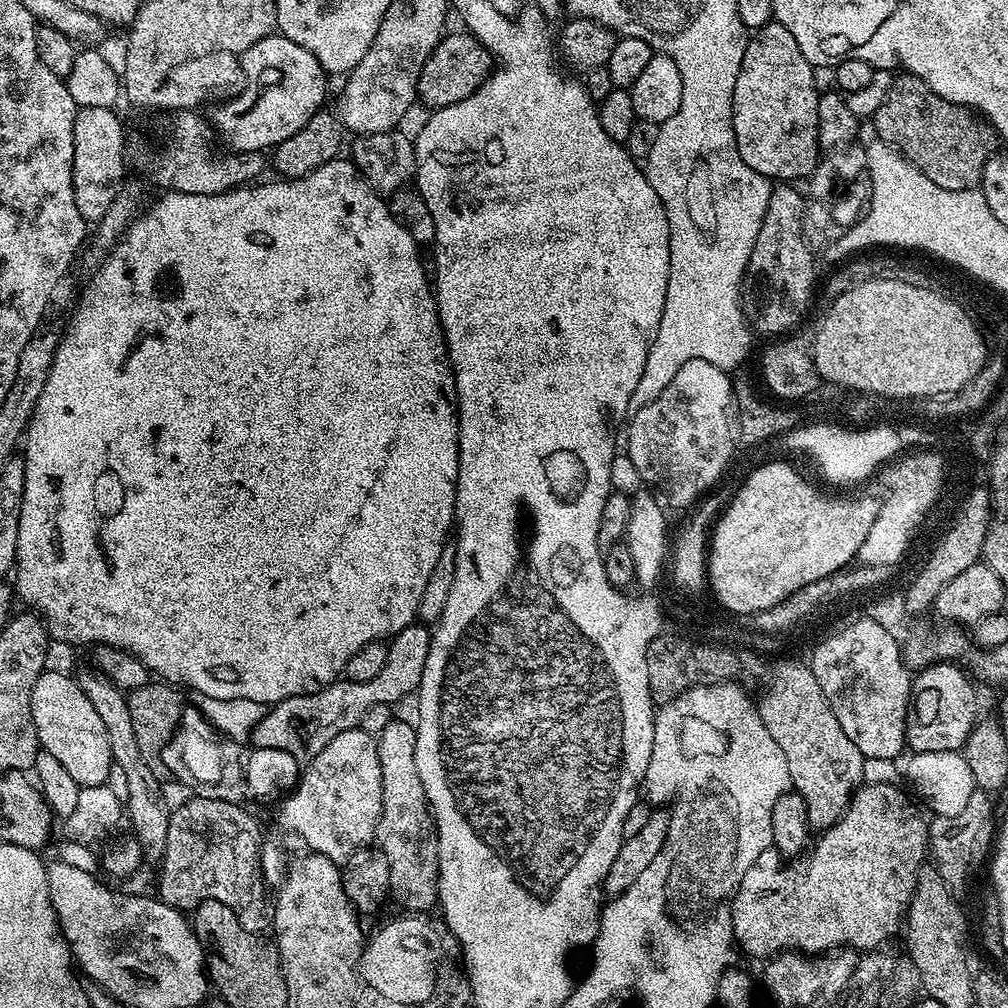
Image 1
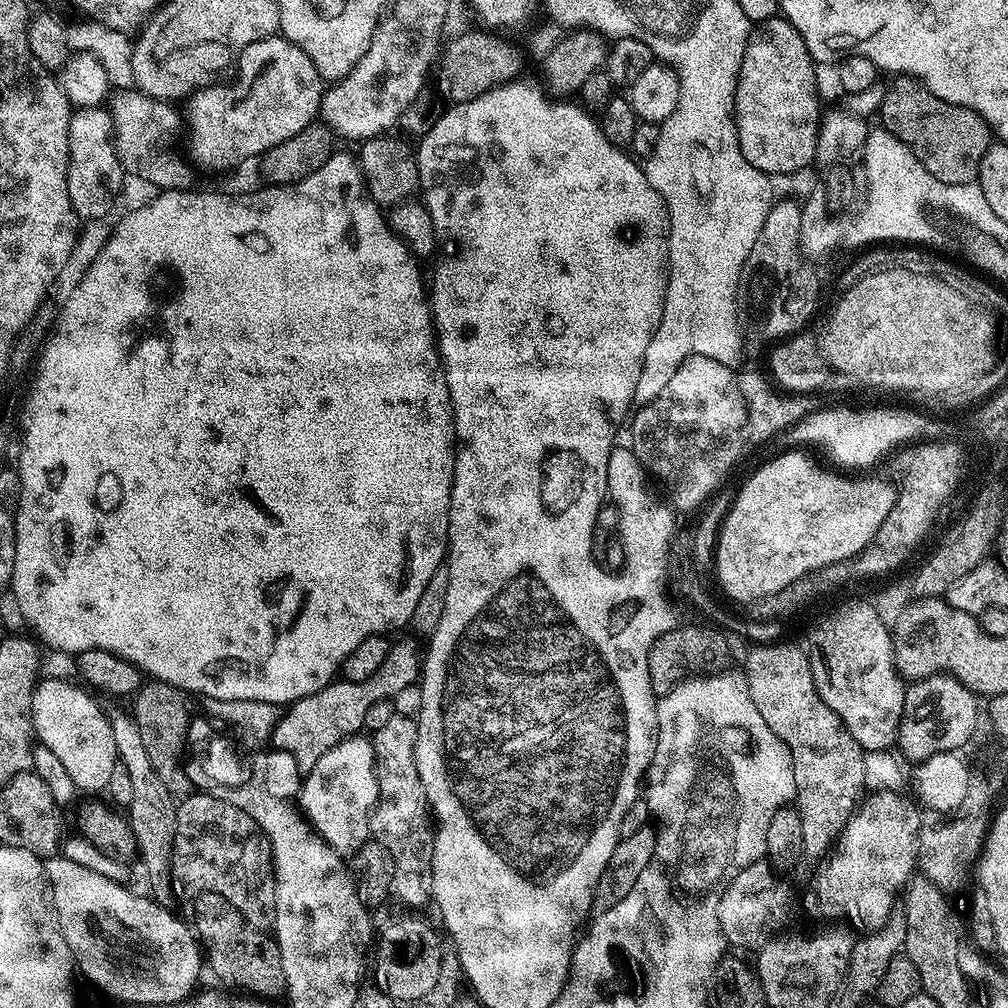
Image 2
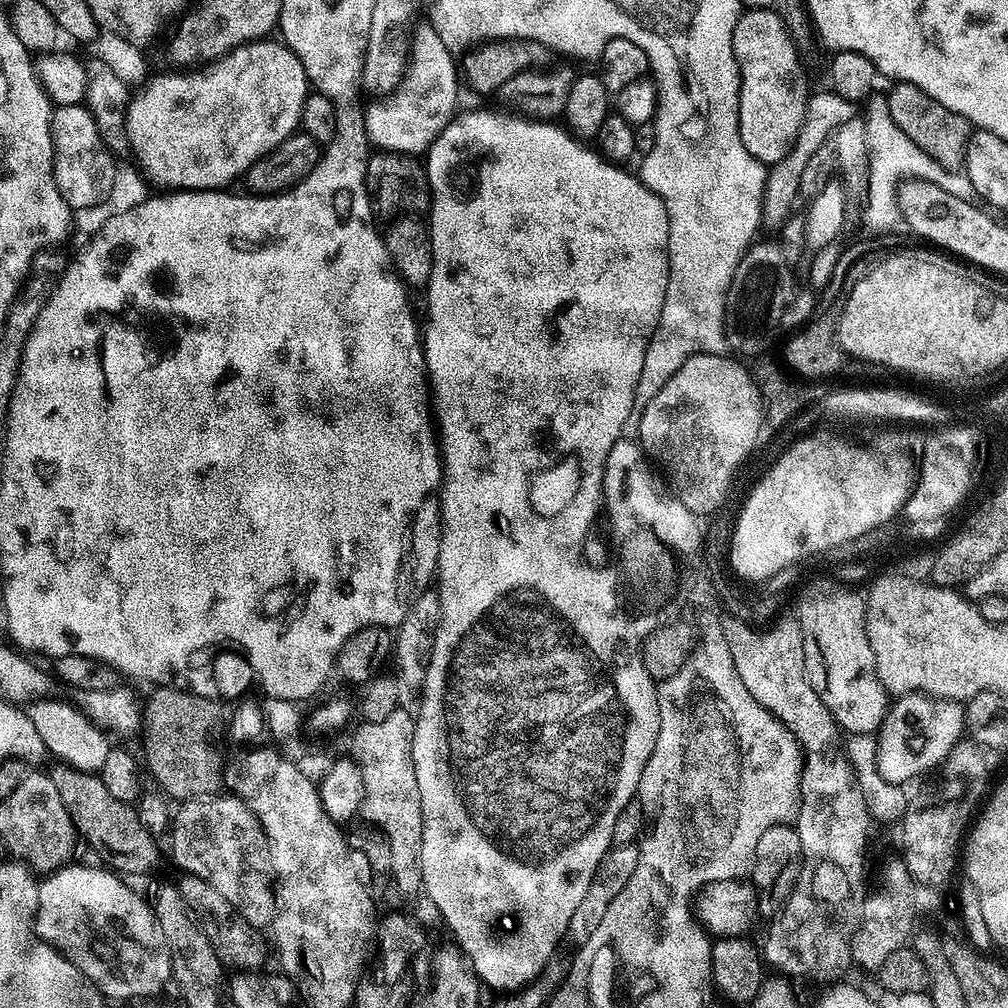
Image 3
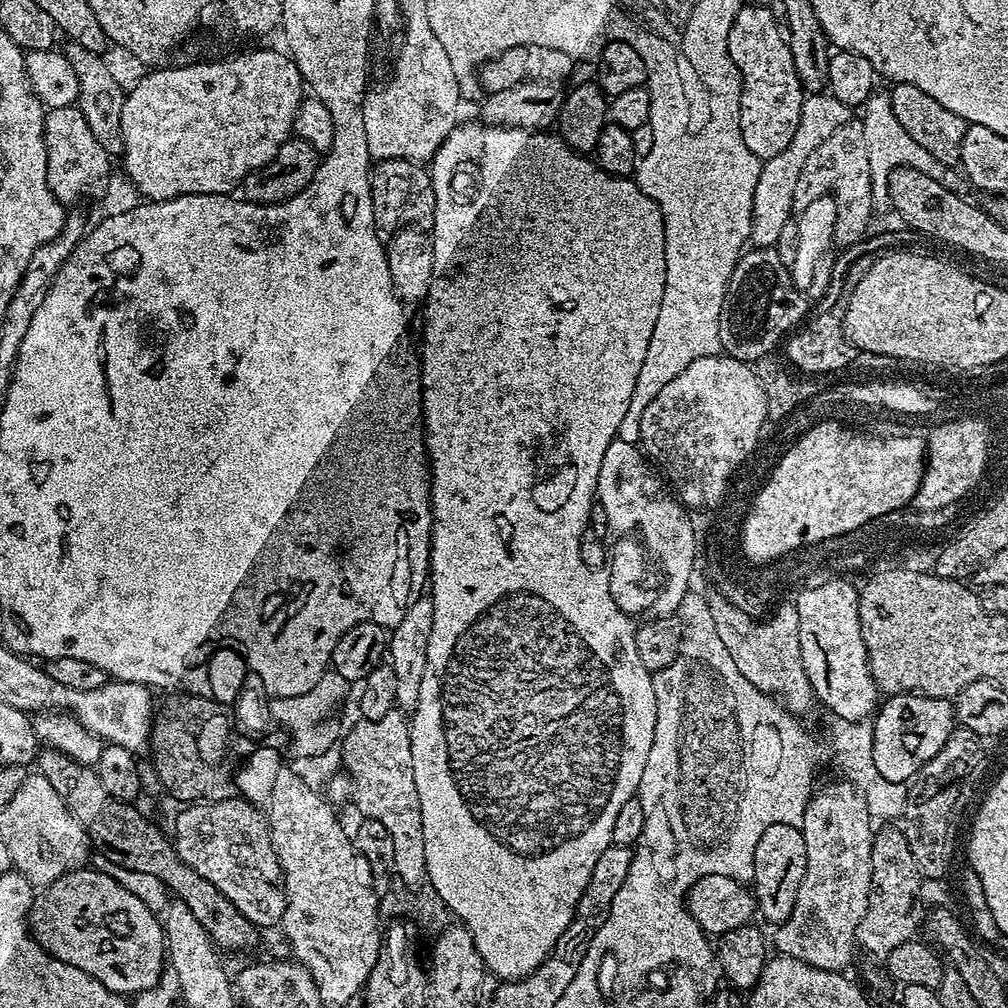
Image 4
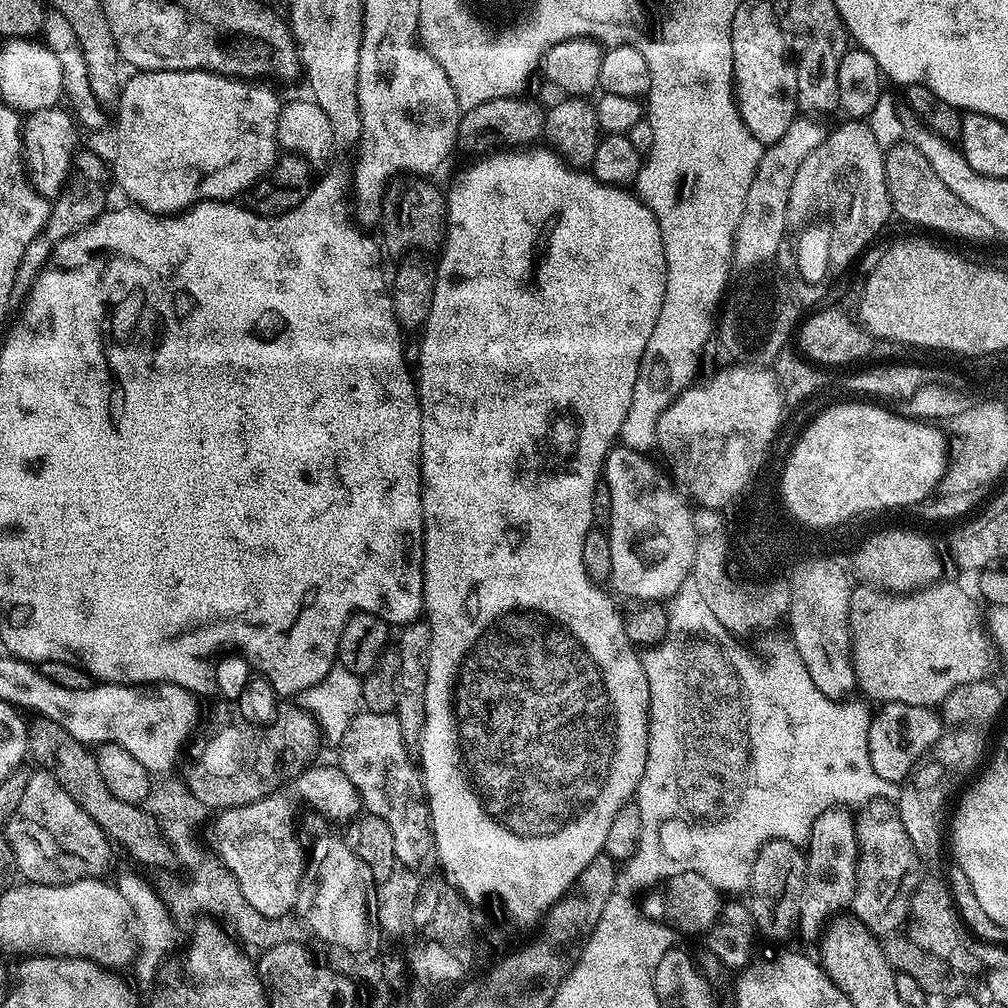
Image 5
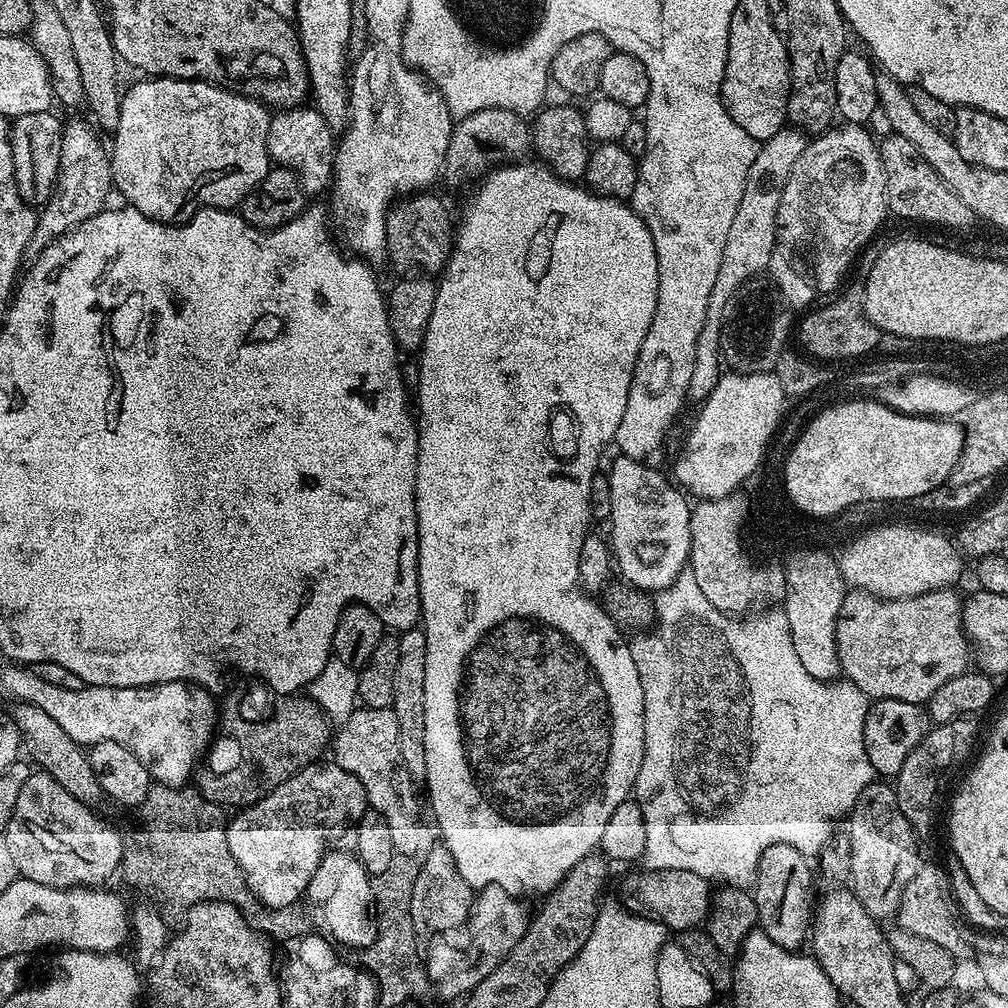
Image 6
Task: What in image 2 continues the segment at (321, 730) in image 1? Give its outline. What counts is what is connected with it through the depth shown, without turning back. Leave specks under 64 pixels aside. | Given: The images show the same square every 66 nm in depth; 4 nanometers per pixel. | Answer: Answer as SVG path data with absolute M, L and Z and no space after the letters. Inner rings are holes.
M400 640L397 644L395 641L388 649L386 662L382 662L382 666L378 666L378 670L374 670L374 674L370 674L370 678L366 678L366 682L350 682L340 678L326 685L322 690L318 690L306 698L296 700L294 703L287 705L286 711L280 716L275 730L272 731L271 747L292 755L301 773L306 774L316 765L318 758L322 758L322 754L326 754L326 750L338 746L338 742L349 740L351 736L357 735L364 728L366 710L370 710L370 706L374 706L374 702L392 700L396 696L399 697L406 690L406 686L416 684L421 679L421 676L421 649L419 652L416 649L415 642L412 640Z

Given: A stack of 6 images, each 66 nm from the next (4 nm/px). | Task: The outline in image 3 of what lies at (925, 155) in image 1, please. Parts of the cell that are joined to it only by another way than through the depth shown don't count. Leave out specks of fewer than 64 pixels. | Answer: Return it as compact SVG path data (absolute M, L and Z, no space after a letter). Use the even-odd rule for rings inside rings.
M896 82L891 87L892 89L887 89L886 95L890 106L890 118L898 122L898 130L902 130L902 134L906 134L906 138L910 138L910 142L914 142L918 150L922 150L930 159L938 162L938 166L949 170L963 169L968 143L974 131L973 125L969 124L966 118L962 118L962 114L942 106L942 102L918 90L918 86Z

